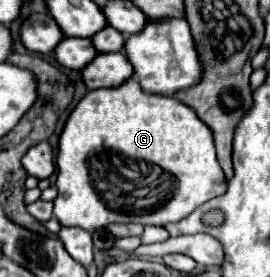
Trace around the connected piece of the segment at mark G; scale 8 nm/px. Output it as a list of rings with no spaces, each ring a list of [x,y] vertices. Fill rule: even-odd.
[[[128,79],[124,83],[120,83],[118,87],[108,87],[108,89],[94,89],[94,91],[88,91],[80,101],[78,105],[72,109],[70,117],[66,119],[66,125],[58,137],[58,153],[56,153],[56,169],[58,169],[58,175],[56,175],[56,189],[58,189],[58,195],[56,199],[52,201],[54,203],[54,217],[60,221],[60,225],[64,227],[82,227],[90,233],[98,231],[98,229],[104,229],[106,225],[110,223],[142,223],[142,225],[166,225],[166,223],[174,223],[174,221],[180,221],[184,217],[188,217],[196,207],[200,207],[202,203],[226,193],[226,181],[224,181],[224,173],[216,161],[216,151],[214,151],[214,143],[212,143],[212,131],[198,119],[198,115],[194,113],[194,109],[190,109],[188,105],[180,103],[178,99],[172,99],[172,97],[166,97],[166,95],[154,95],[154,93],[144,93],[138,85],[136,79]],[[152,169],[154,169],[154,177],[158,175],[160,181],[154,181],[154,187],[152,187]],[[134,191],[148,191],[152,193],[152,201],[144,201],[144,193],[134,193]]]

